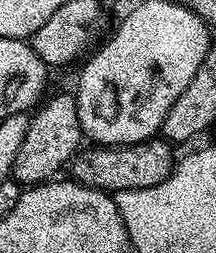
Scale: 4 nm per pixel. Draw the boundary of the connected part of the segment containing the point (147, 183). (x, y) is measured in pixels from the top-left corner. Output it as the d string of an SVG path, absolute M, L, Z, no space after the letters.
M153 137L146 143L132 143L129 147L92 145L81 150L70 164L71 178L87 187L115 193L126 189L146 189L166 181L174 170L173 144L163 137Z

